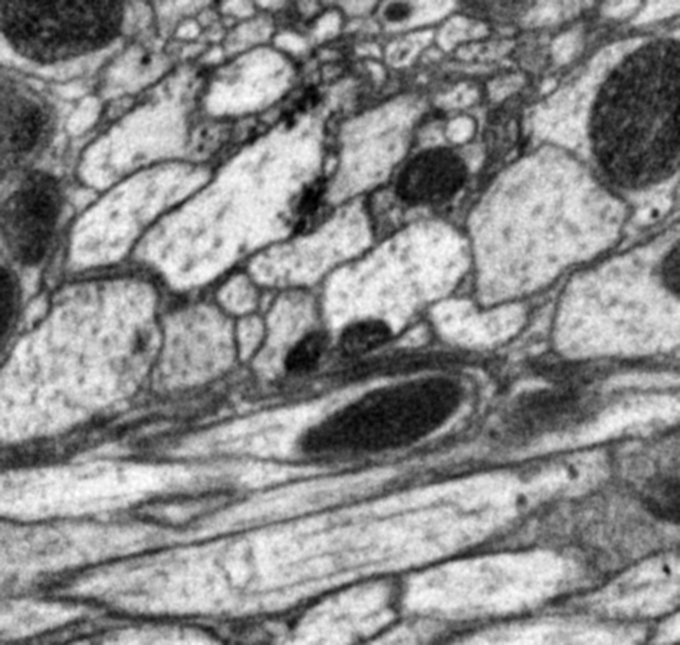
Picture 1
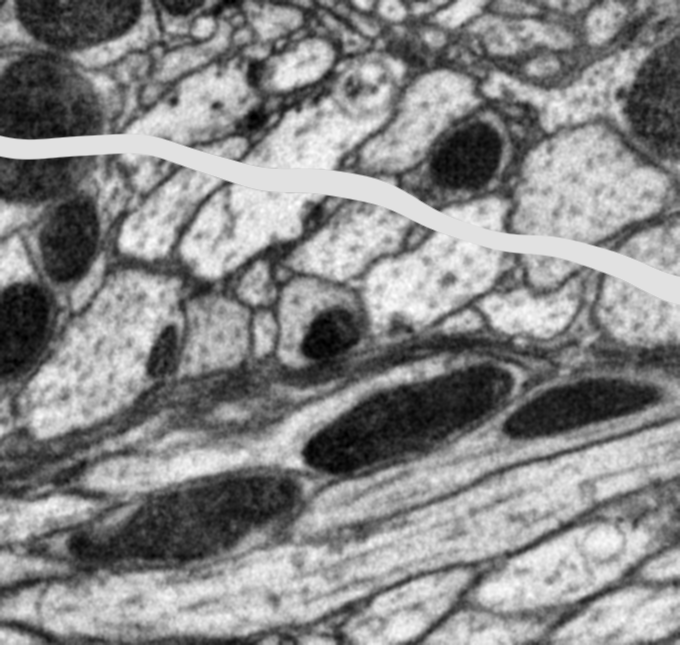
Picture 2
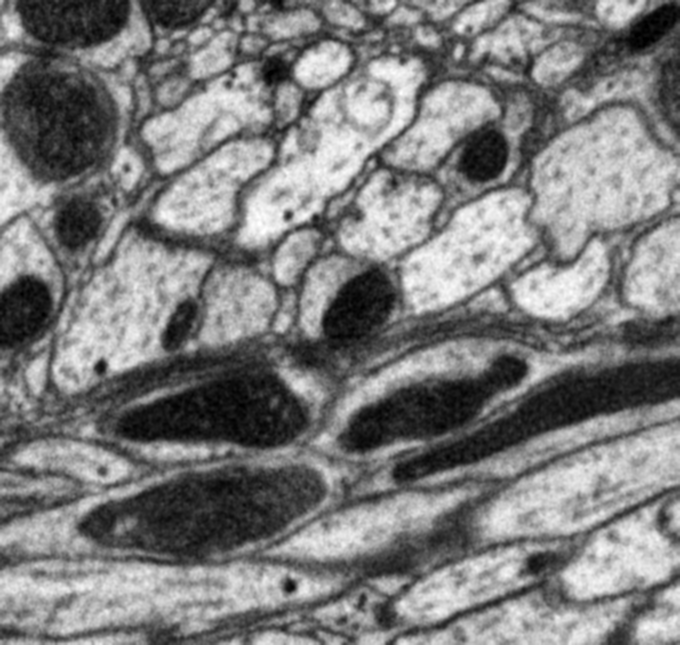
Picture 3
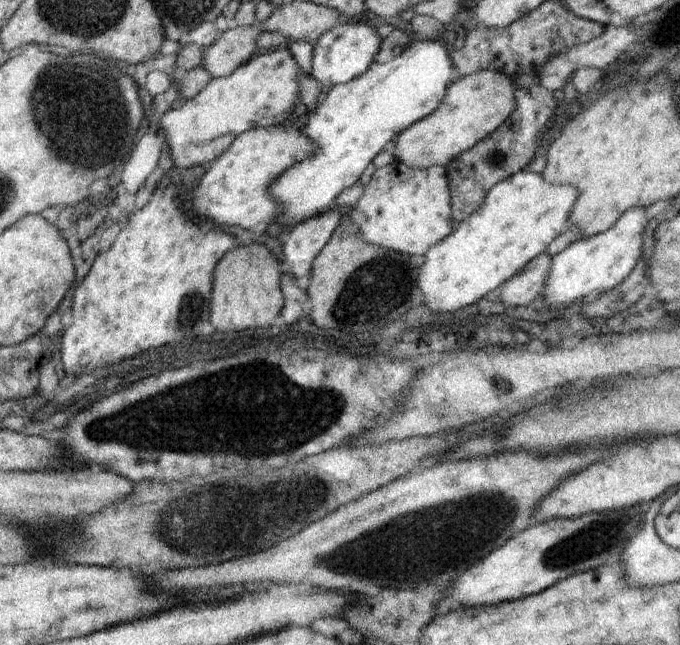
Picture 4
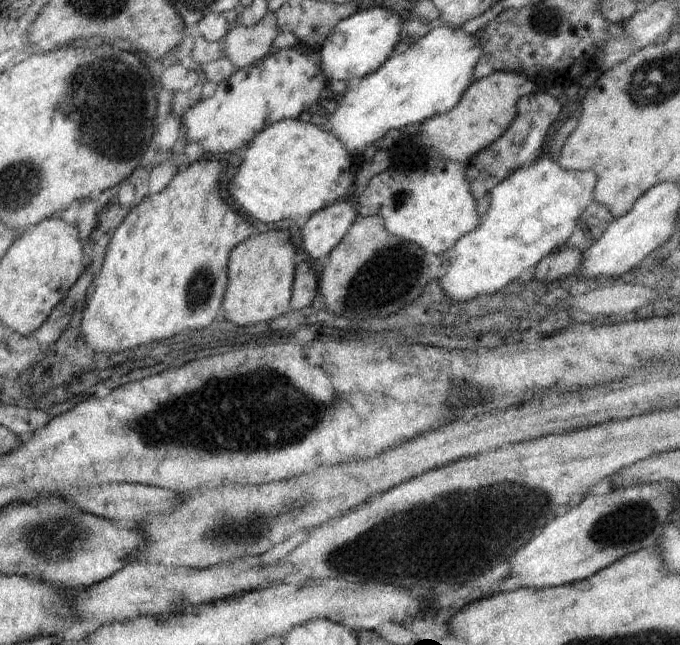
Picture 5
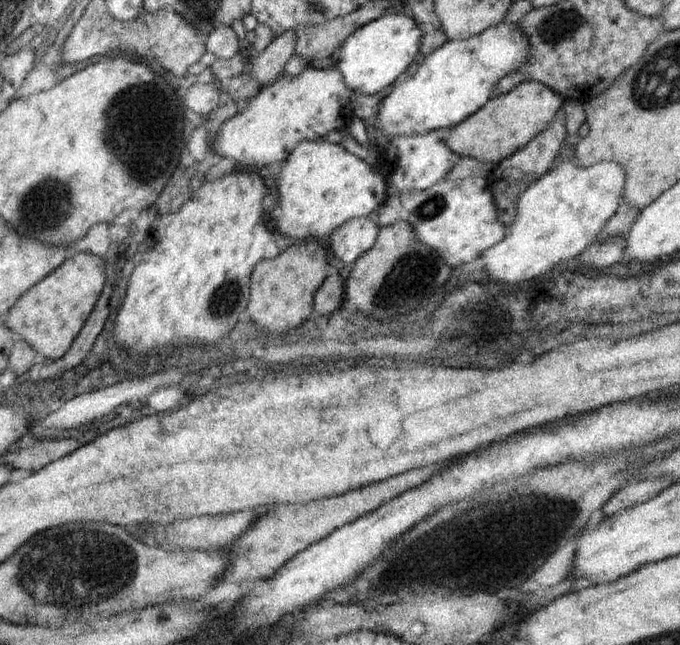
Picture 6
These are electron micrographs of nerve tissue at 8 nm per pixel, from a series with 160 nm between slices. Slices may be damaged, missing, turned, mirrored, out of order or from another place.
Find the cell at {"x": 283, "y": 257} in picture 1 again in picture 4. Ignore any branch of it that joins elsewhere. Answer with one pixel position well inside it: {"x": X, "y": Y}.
{"x": 408, "y": 210}

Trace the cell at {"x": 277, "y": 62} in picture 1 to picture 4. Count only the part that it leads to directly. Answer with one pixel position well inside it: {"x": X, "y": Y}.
{"x": 346, "y": 51}

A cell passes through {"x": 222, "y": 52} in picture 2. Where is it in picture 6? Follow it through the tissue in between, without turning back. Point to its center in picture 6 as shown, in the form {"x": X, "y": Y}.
{"x": 267, "y": 66}

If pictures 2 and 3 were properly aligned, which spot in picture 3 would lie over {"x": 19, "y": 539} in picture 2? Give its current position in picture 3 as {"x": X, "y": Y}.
{"x": 24, "y": 523}

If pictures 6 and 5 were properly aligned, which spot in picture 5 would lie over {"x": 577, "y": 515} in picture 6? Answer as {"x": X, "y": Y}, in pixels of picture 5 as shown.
{"x": 558, "y": 504}

